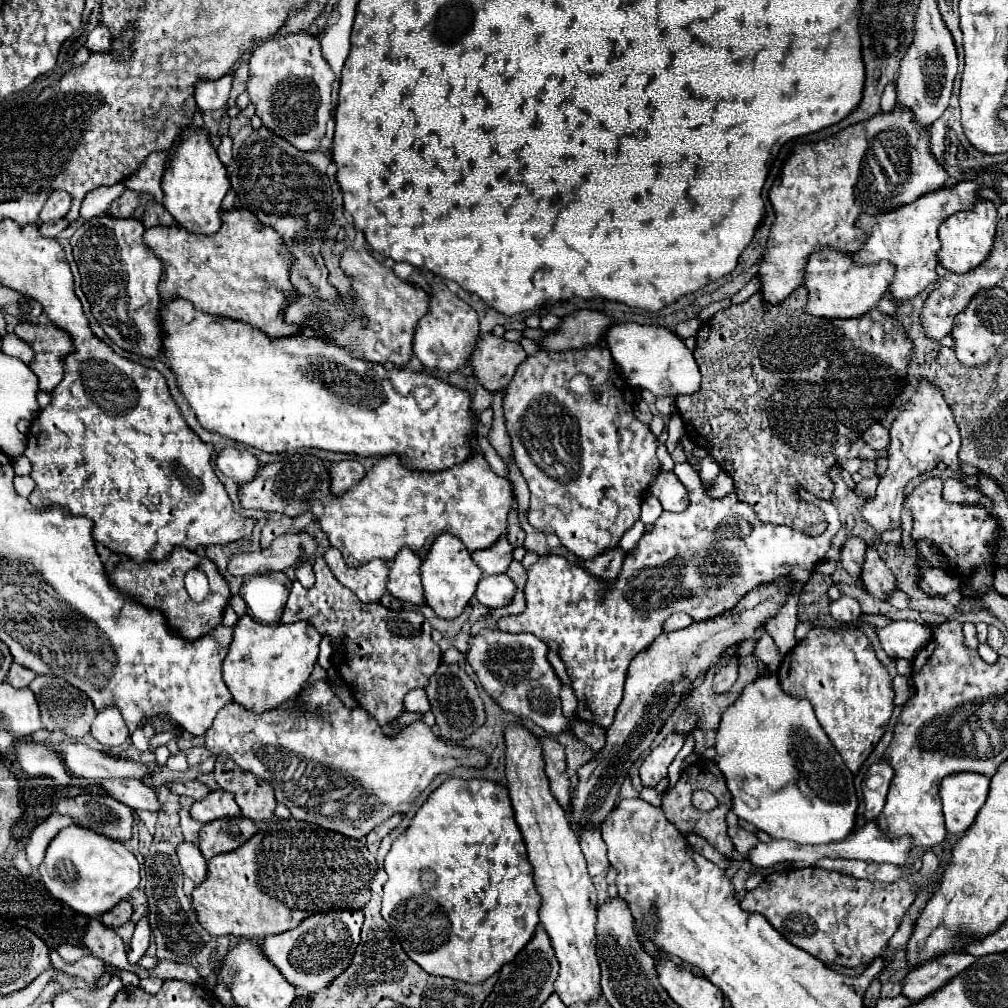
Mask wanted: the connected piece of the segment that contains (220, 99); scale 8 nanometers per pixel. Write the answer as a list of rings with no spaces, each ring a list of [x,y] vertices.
[[[225,76],[221,80],[199,80],[195,84],[195,100],[201,112],[207,110],[219,110],[227,104],[231,92],[231,76]]]

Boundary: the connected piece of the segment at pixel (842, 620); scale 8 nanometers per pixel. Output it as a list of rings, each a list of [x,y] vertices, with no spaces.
[[[841,596],[839,600],[829,604],[829,612],[831,612],[833,620],[837,620],[839,624],[853,624],[859,618],[861,608],[859,608],[857,600],[853,600],[849,596]]]

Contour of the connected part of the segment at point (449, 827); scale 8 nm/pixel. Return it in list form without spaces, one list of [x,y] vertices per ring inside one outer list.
[[[449,778],[447,782],[443,782],[435,792],[431,792],[429,800],[419,808],[419,812],[415,814],[411,826],[393,842],[393,846],[391,846],[391,850],[385,858],[385,872],[389,874],[389,880],[383,886],[381,916],[391,926],[391,930],[397,934],[405,954],[411,960],[415,960],[427,974],[447,976],[447,978],[461,980],[461,982],[467,982],[467,984],[481,984],[487,978],[491,978],[495,972],[499,972],[505,964],[515,960],[515,956],[533,938],[535,928],[539,924],[541,896],[535,888],[533,868],[527,860],[527,848],[525,848],[523,836],[521,836],[521,830],[517,828],[507,788],[501,786],[501,784],[495,784],[495,782],[489,782],[489,780],[463,780],[463,778]]]

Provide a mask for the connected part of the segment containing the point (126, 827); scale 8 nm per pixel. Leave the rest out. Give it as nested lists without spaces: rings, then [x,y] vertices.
[[[81,794],[65,798],[59,802],[59,814],[69,814],[79,826],[95,830],[119,842],[131,838],[131,810],[111,796]]]

